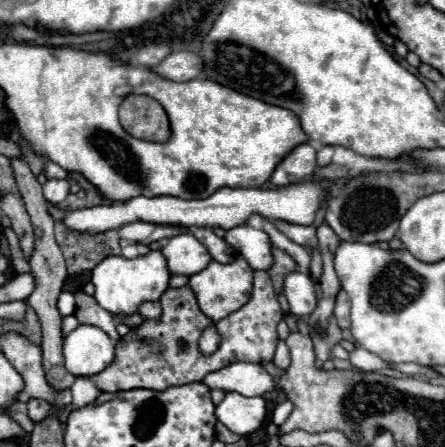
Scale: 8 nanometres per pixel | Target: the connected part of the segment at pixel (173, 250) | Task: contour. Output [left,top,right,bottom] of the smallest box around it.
[162,232,212,276]

